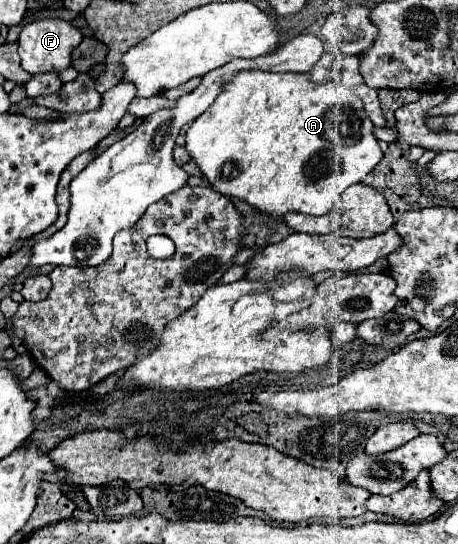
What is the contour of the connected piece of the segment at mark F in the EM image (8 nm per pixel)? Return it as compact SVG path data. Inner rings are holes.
M50 18L50 20L36 20L26 24L18 38L18 54L22 58L22 68L30 74L46 74L46 72L62 72L72 62L72 50L82 42L82 34L66 20Z

